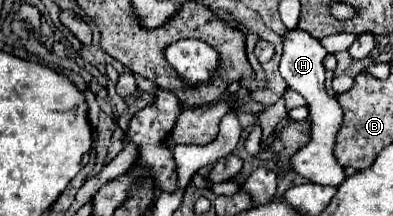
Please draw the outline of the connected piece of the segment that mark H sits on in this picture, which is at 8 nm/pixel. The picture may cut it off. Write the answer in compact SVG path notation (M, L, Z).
M302 29L286 31L282 43L284 43L284 53L280 59L280 73L286 79L288 87L298 91L308 101L308 111L310 111L308 121L312 121L310 141L304 147L300 147L294 155L290 155L290 169L300 177L308 179L310 183L338 187L346 175L344 169L340 169L340 163L336 163L334 159L334 143L336 143L336 131L340 131L340 123L344 119L344 111L340 103L334 97L330 97L324 89L324 75L326 75L324 57L328 55L328 51L320 45L320 41L316 41Z

